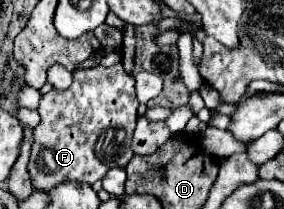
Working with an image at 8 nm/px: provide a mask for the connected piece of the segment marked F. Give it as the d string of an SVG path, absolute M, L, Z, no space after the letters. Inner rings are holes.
M117 63L113 67L91 67L91 69L77 69L73 73L73 83L65 91L51 89L41 97L39 115L41 123L33 129L33 147L29 159L29 177L31 185L37 191L51 191L59 183L89 183L93 185L97 179L103 179L113 165L125 167L133 157L131 151L131 137L137 121L137 107L139 101L135 97L135 79L125 73L123 65Z

